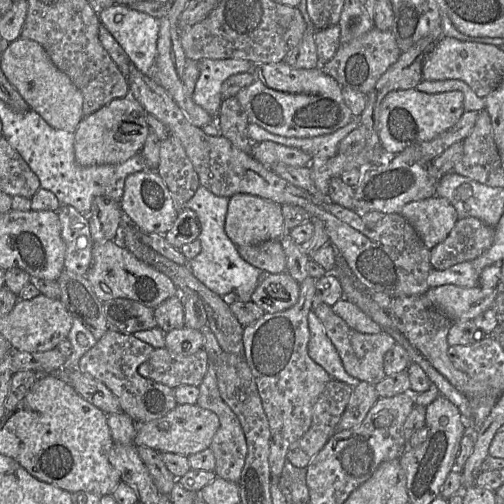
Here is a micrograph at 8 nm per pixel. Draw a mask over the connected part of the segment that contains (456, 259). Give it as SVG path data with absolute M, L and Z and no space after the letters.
M476 217L458 219L448 236L430 249L430 264L435 270L473 261L494 242L495 228Z

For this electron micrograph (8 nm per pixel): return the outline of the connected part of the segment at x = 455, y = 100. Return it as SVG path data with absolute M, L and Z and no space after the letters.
M416 88L389 92L383 99L379 116L379 139L388 157L408 146L431 140L451 128L465 112L460 91L428 94Z

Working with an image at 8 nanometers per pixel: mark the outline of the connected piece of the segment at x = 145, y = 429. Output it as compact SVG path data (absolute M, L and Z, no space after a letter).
M177 404L166 415L143 423L136 423L134 444L150 447L158 452L171 452L189 456L210 447L213 436L219 428L215 413L197 404Z

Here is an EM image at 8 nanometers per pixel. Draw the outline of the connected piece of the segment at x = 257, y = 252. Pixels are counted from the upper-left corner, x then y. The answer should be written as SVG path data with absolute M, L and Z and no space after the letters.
M280 239L237 247L241 257L249 264L267 273L286 271L286 257Z

